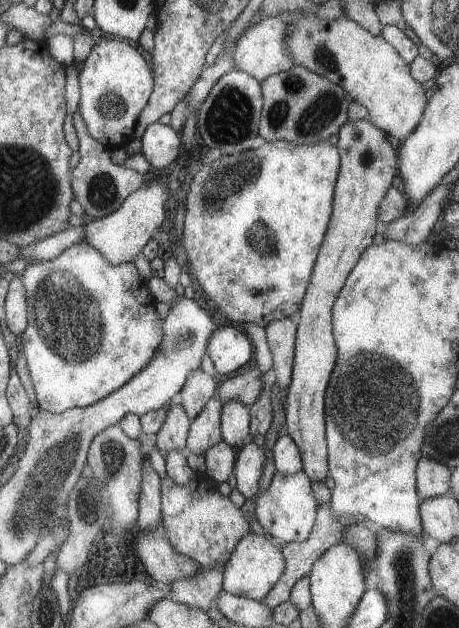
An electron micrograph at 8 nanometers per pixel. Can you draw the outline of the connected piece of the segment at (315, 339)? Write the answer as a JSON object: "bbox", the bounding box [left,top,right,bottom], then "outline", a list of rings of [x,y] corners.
{"bbox":[283,119,395,482],"outline":[[[368,119],[346,122],[337,135],[337,151],[341,166],[336,178],[336,198],[333,199],[333,214],[328,223],[323,246],[312,268],[307,293],[301,299],[299,319],[296,322],[295,361],[292,363],[292,378],[286,391],[283,409],[284,432],[291,437],[300,454],[302,471],[309,480],[323,482],[327,475],[324,435],[325,391],[331,378],[331,369],[336,357],[335,343],[331,334],[332,308],[340,291],[347,282],[345,277],[353,270],[360,256],[375,235],[375,215],[379,214],[381,199],[389,190],[395,175],[395,151],[385,141],[385,135],[373,127]]]}

